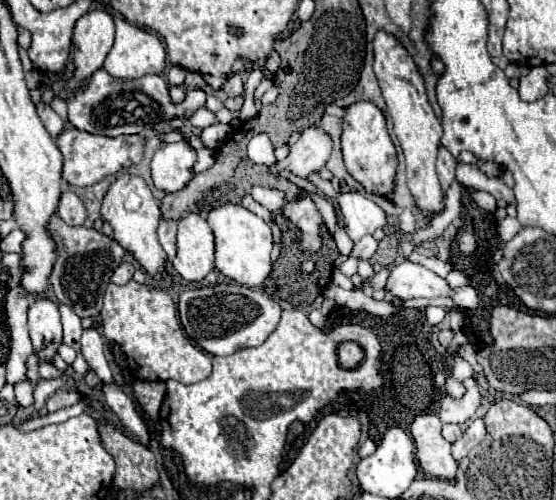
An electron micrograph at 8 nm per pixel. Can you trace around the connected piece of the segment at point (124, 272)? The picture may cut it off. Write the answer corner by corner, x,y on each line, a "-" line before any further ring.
121,262
117,266
117,270
113,272
113,276
111,276
111,282
123,286
123,284
127,284
133,278
133,272
135,272
135,266
131,262

